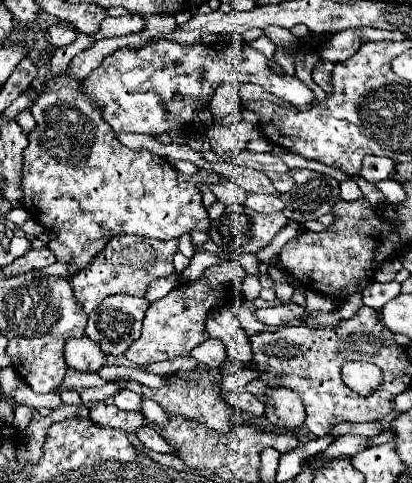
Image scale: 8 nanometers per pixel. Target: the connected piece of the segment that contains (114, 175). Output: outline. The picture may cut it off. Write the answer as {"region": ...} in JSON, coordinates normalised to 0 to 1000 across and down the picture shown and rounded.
{"region":[[[141,155],[117,168],[112,184],[92,197],[78,217],[78,238],[87,246],[87,267],[73,275],[73,300],[58,308],[53,346],[53,395],[58,433],[83,458],[107,466],[117,478],[136,482],[141,499],[121,499],[117,511],[136,528],[136,540],[170,549],[165,582],[184,561],[204,557],[277,487],[340,487],[369,495],[432,495],[471,474],[505,478],[510,449],[490,429],[485,383],[539,379],[549,366],[519,354],[476,354],[471,362],[432,358],[398,325],[383,325],[354,308],[320,313],[282,292],[282,275],[262,255],[252,255],[243,230],[214,197],[189,184],[194,168],[165,164],[165,155]]]}

